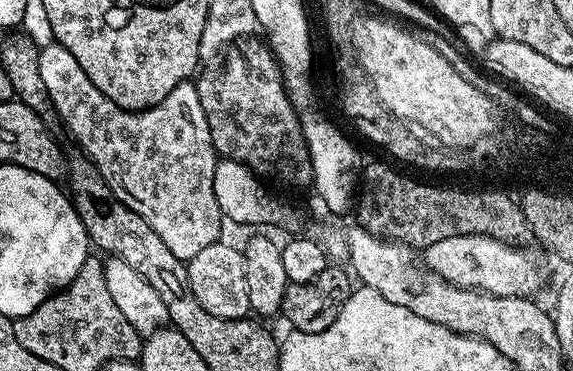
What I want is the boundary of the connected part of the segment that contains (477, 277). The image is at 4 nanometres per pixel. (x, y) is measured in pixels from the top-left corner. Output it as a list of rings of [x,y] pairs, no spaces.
[[[461,234],[436,240],[436,244],[421,251],[420,258],[426,261],[424,266],[429,273],[438,274],[454,286],[483,290],[492,296],[529,298],[537,295],[537,290],[542,286],[542,270],[537,260],[522,249],[526,248],[483,234]]]

